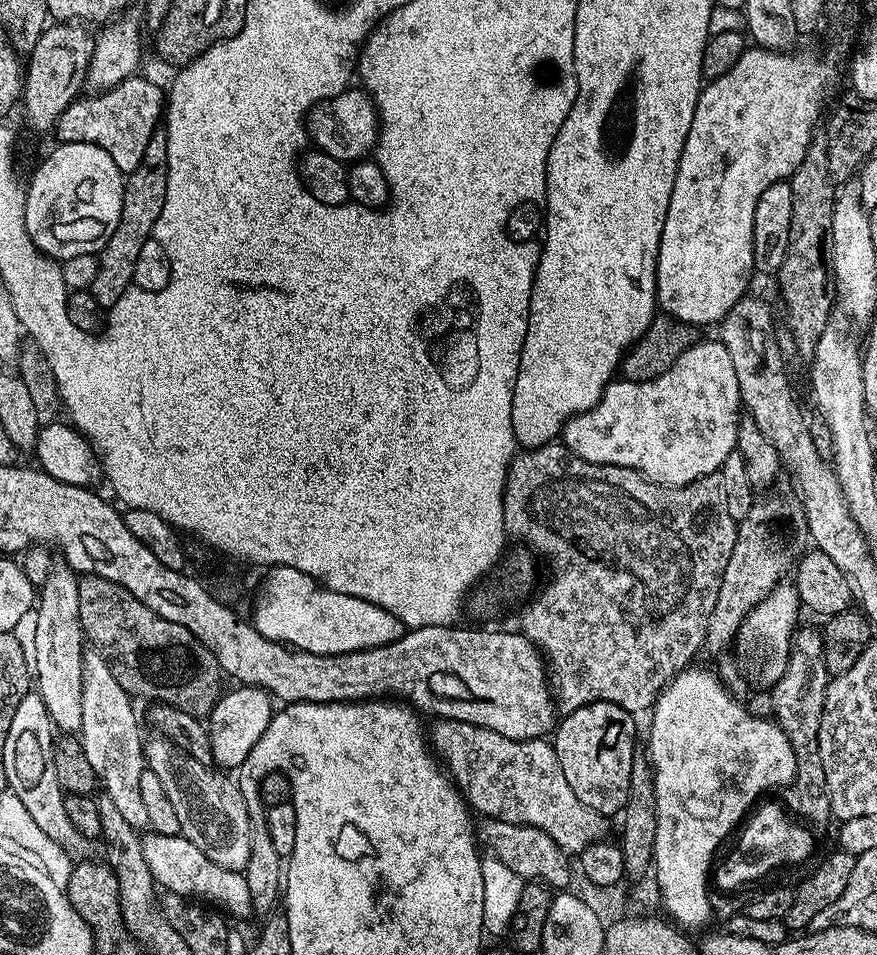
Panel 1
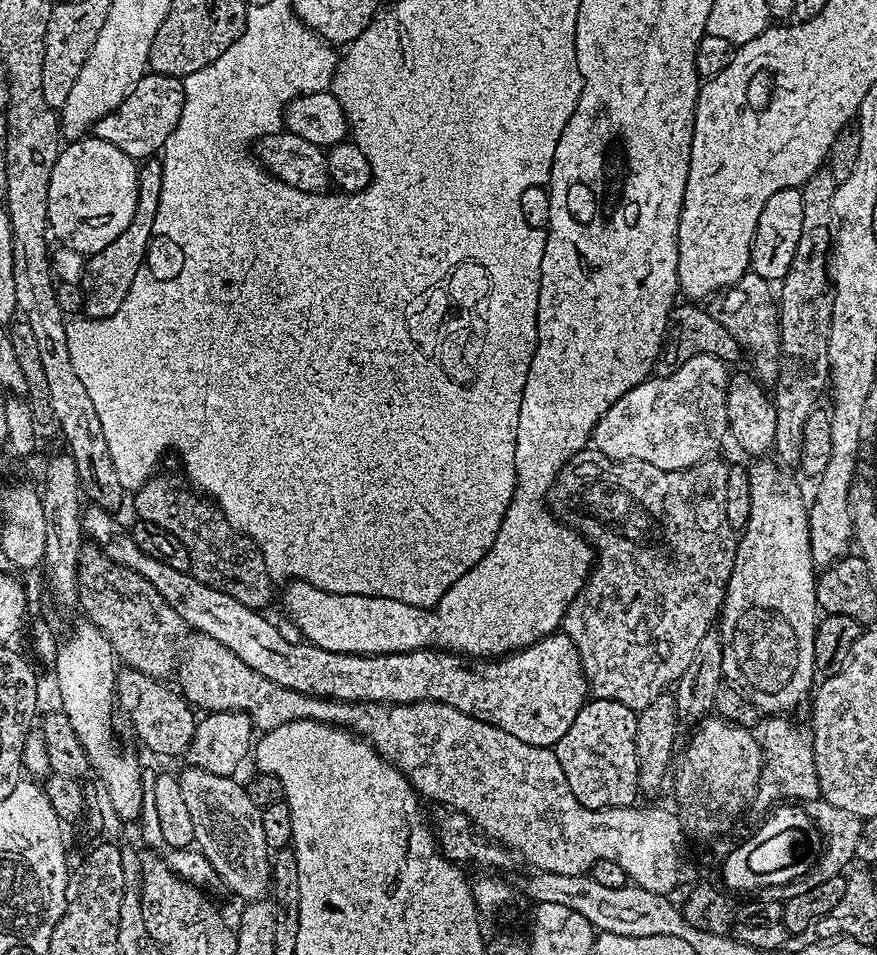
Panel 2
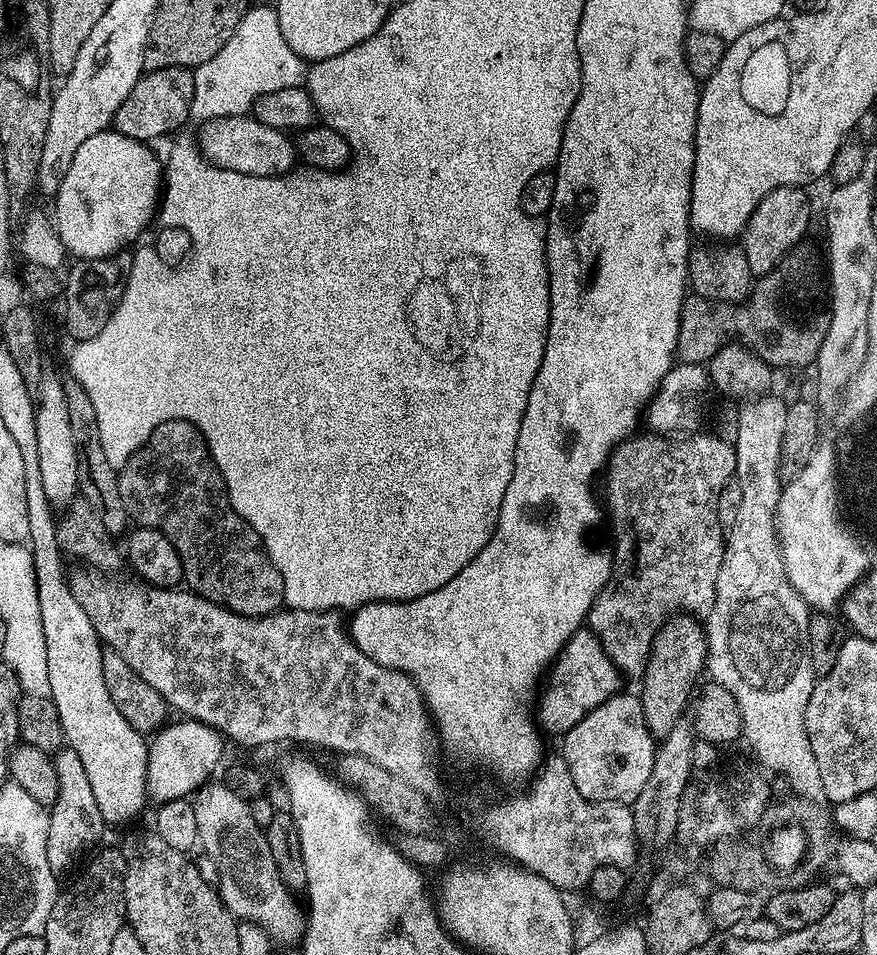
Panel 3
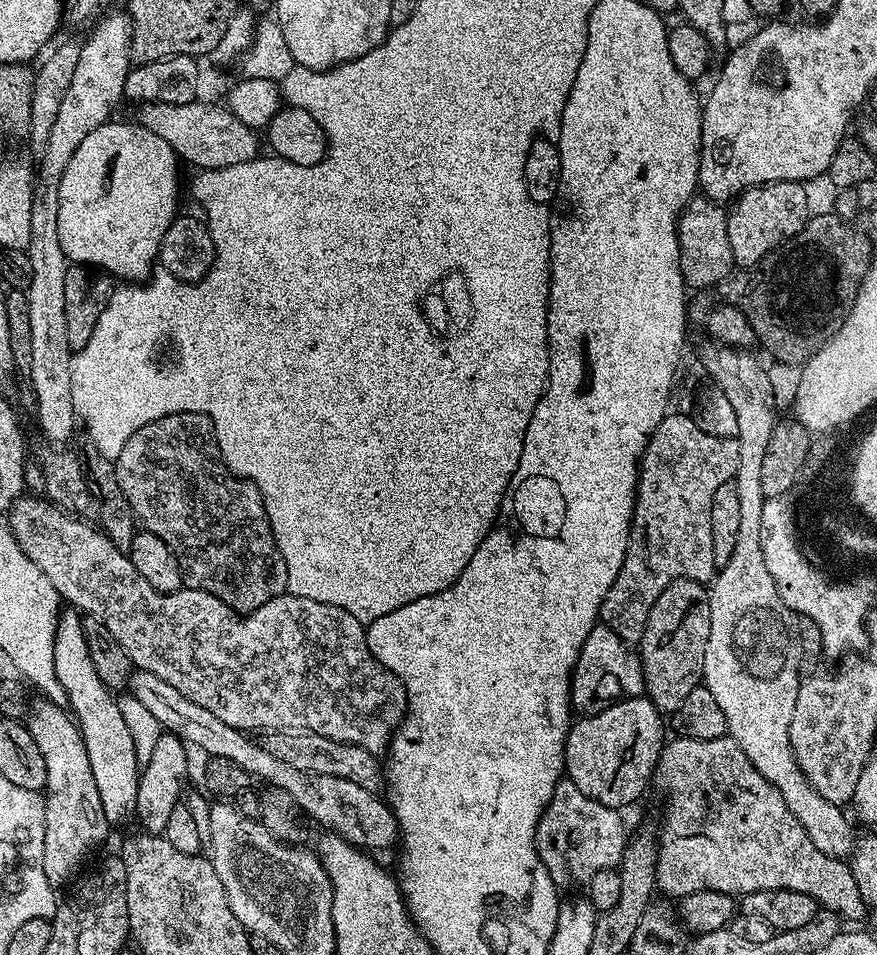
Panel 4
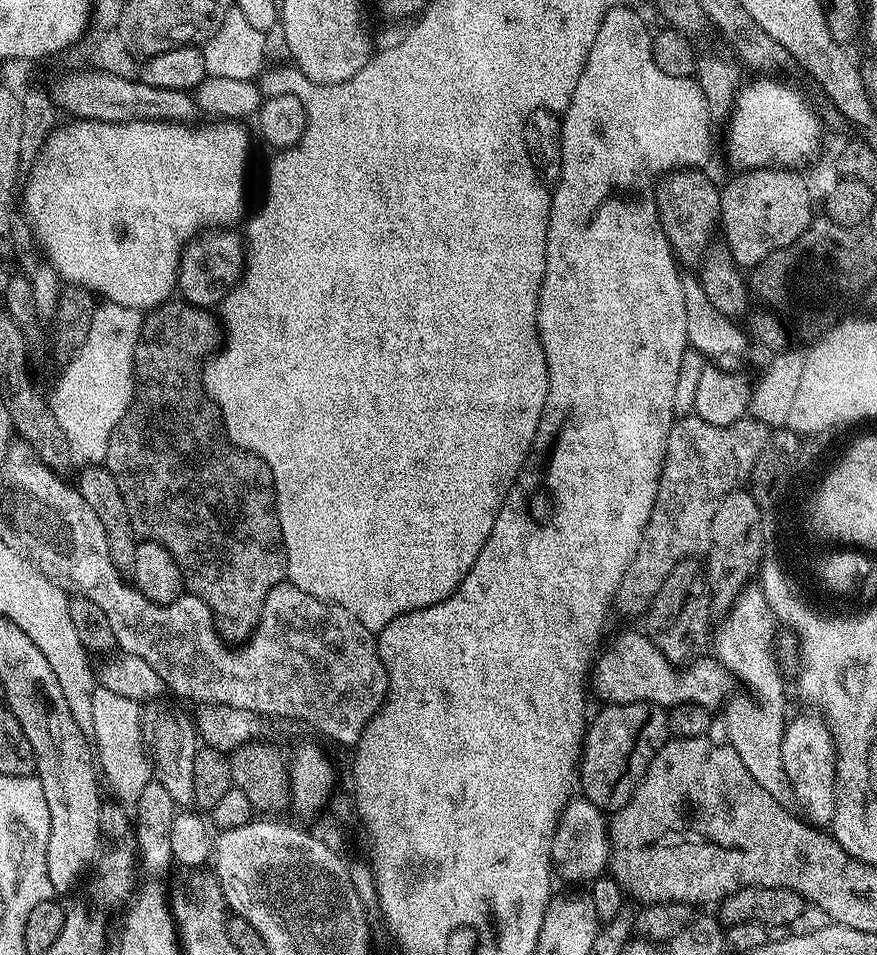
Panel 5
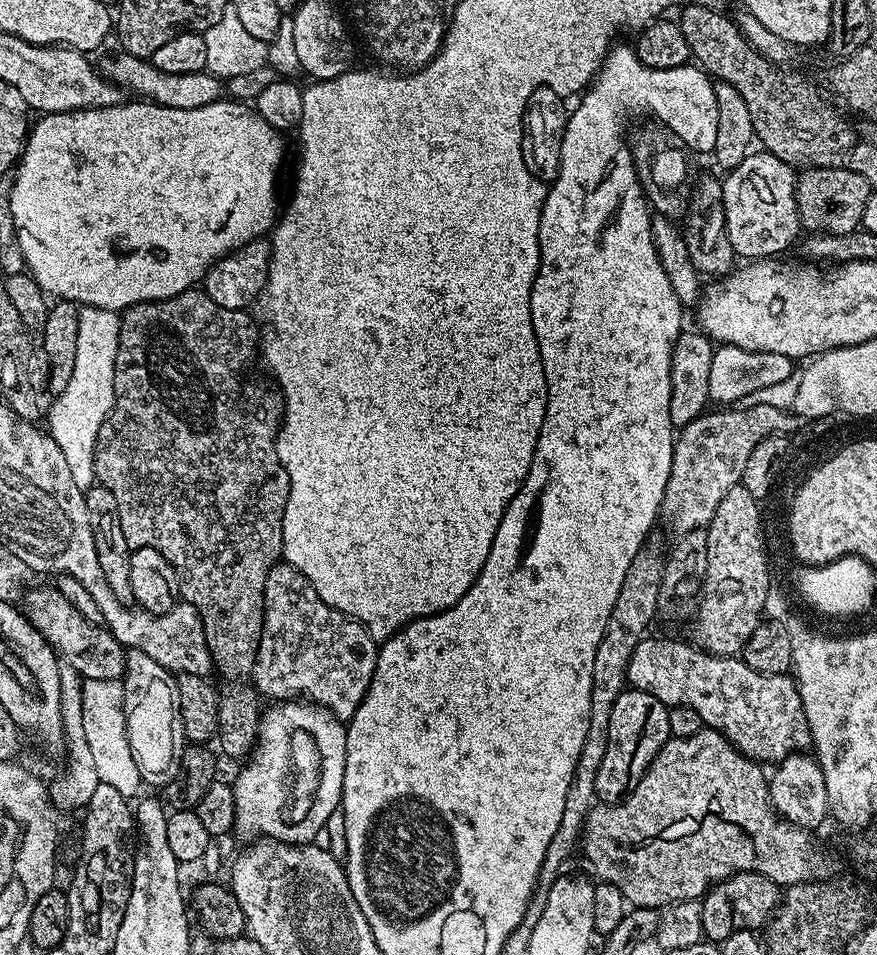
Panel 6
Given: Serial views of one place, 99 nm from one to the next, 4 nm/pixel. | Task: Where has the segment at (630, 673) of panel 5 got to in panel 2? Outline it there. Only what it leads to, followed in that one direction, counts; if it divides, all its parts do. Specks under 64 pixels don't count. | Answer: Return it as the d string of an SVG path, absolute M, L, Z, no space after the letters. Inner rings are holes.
M88 506L83 509L83 535L89 541L99 544L100 549L116 564L126 566L146 578L154 590L178 614L185 625L188 624L201 636L214 638L214 642L222 642L226 650L233 652L250 670L262 674L270 682L282 686L286 690L301 692L307 696L318 696L326 700L343 700L345 702L367 702L370 704L413 704L419 700L435 700L437 704L454 706L462 710L462 714L470 714L487 724L498 726L498 730L506 730L506 734L514 734L514 738L526 742L530 746L542 746L555 749L556 744L574 726L574 718L583 710L590 699L588 679L580 661L574 642L563 630L557 630L550 636L544 636L538 642L521 648L519 652L510 652L499 658L465 658L455 652L446 652L435 648L419 648L413 652L395 652L394 654L378 654L377 656L359 656L353 652L331 652L307 642L295 644L287 640L270 621L264 617L263 611L242 606L238 598L230 598L230 594L222 594L222 590L214 590L193 576L191 571L179 572L162 562L142 554L131 535L120 529L120 524L113 513L104 508Z

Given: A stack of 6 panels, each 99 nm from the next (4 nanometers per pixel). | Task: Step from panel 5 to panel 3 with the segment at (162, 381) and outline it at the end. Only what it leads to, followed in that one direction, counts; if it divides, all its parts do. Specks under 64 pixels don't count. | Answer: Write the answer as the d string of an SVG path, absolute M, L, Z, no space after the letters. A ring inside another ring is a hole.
M169 422L158 426L132 455L130 462L119 469L118 475L122 502L129 517L139 527L158 530L174 542L174 550L178 550L182 558L184 580L191 591L240 616L269 616L271 612L281 611L284 604L282 574L278 574L257 532L232 508L222 474L217 470L208 452L208 444L196 425Z

